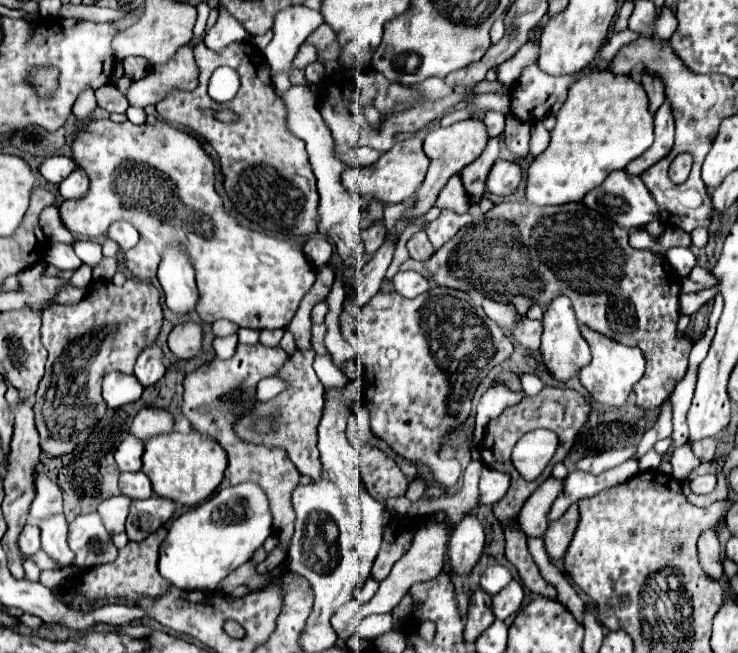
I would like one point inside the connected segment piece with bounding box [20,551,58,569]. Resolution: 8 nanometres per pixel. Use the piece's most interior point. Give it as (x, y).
(40, 559)

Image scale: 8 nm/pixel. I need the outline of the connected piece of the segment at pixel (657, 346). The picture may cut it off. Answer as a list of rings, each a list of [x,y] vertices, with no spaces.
[[[502,201],[470,225],[462,227],[456,237],[436,251],[430,261],[420,263],[420,273],[438,285],[460,291],[478,291],[482,297],[514,305],[522,315],[534,303],[546,305],[560,295],[570,297],[580,325],[642,351],[646,359],[646,373],[634,385],[636,405],[642,409],[658,409],[670,397],[676,383],[686,375],[692,339],[676,327],[678,285],[672,285],[672,267],[668,269],[664,255],[632,249],[626,229],[588,209],[582,201],[558,207],[536,207],[528,201]]]

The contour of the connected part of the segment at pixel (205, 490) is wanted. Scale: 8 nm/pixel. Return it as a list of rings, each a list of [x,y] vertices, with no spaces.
[[[176,431],[168,435],[156,435],[146,443],[142,461],[142,473],[150,479],[154,493],[164,499],[182,503],[186,507],[198,505],[216,491],[216,487],[224,479],[224,469],[228,463],[224,449],[216,445],[216,441],[204,439],[196,431],[188,435]]]

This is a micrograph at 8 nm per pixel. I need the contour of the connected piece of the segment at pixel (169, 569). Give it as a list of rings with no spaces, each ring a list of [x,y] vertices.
[[[252,481],[226,487],[172,521],[168,535],[160,545],[158,571],[164,579],[184,591],[216,589],[218,583],[230,571],[246,563],[270,535],[272,513],[266,493]]]

